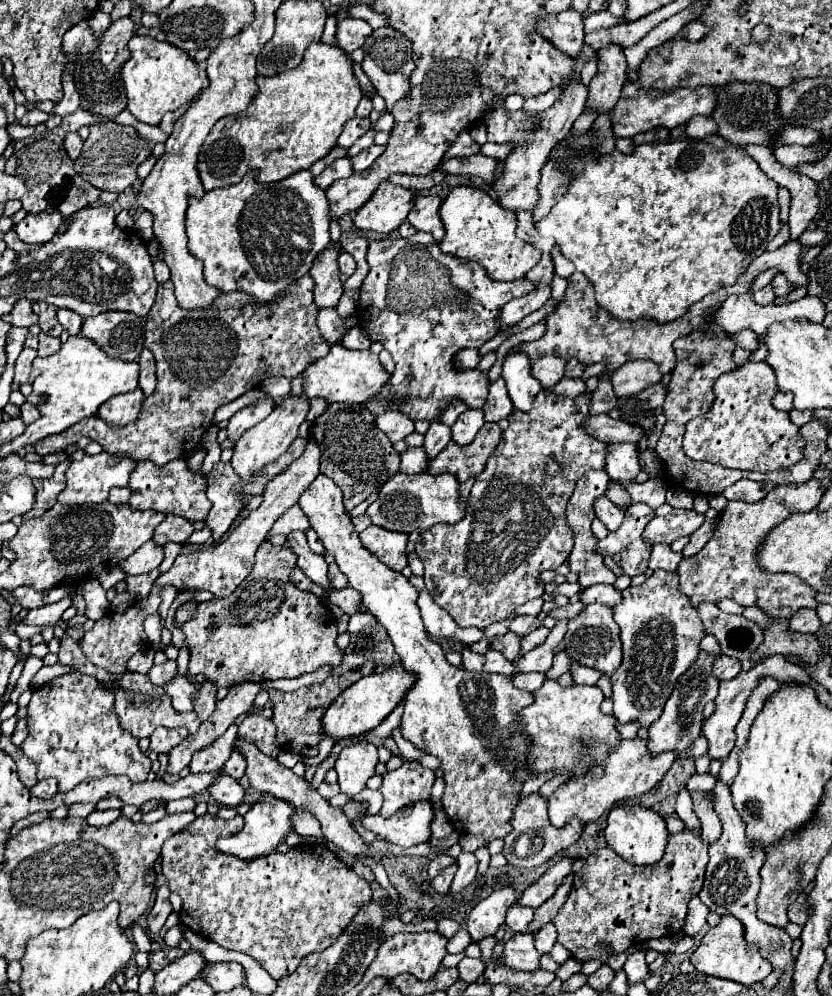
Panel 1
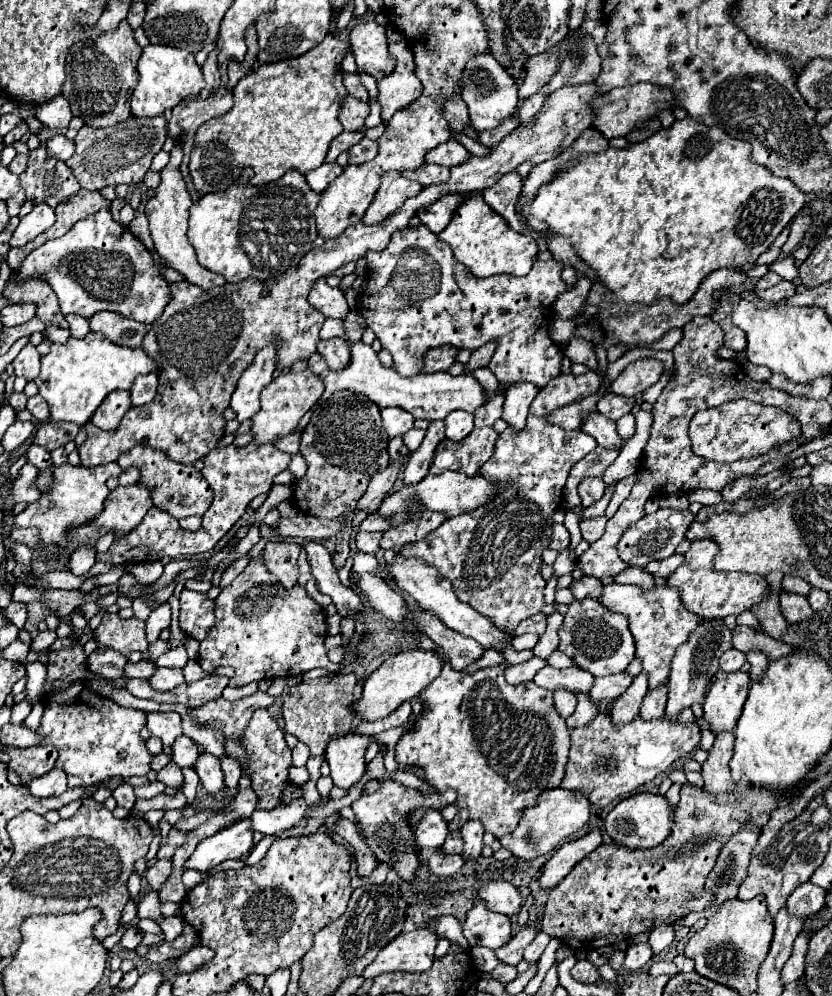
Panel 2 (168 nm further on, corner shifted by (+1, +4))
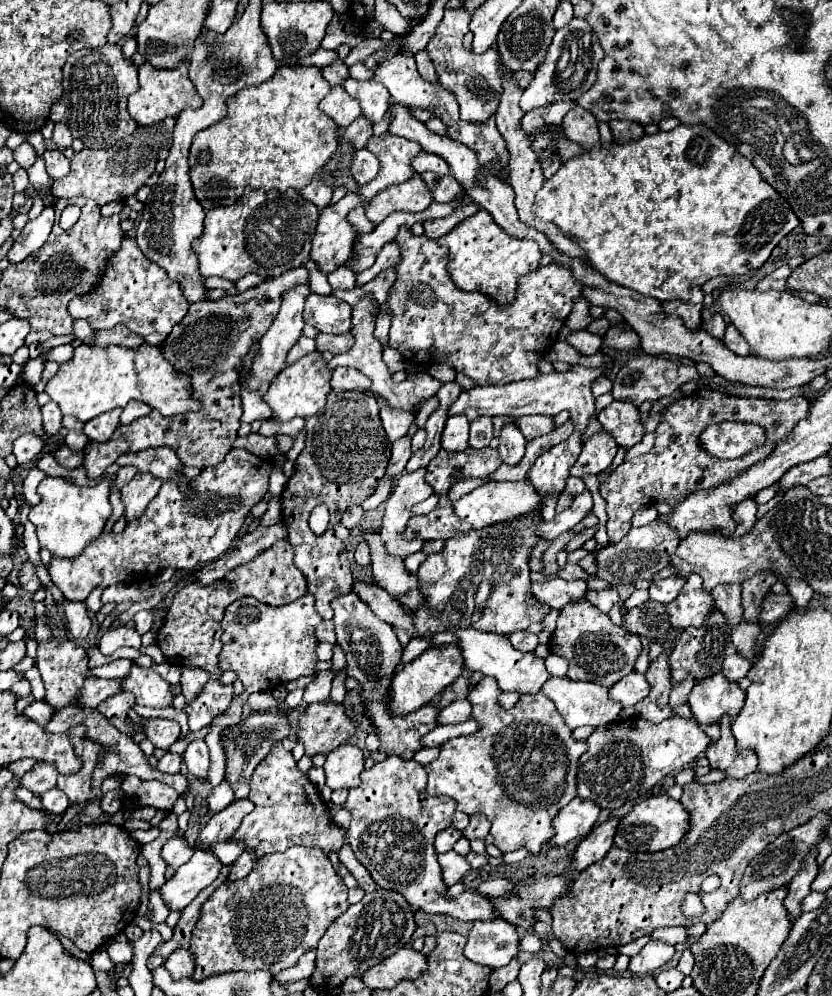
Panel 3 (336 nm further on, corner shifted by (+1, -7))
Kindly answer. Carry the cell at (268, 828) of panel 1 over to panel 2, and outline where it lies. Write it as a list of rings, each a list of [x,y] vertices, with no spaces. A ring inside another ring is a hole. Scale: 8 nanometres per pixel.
[[[240,820],[240,824],[232,824],[232,828],[224,828],[212,838],[204,838],[192,856],[184,862],[184,870],[208,872],[214,866],[240,858],[252,848],[252,830],[248,830],[250,820]]]

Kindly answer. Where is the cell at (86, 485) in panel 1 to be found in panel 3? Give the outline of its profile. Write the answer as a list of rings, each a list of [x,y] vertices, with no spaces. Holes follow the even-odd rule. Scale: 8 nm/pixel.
[[[46,477],[38,485],[38,495],[42,501],[28,513],[30,523],[36,527],[40,547],[48,549],[52,555],[60,555],[60,559],[76,559],[88,547],[88,543],[102,533],[106,519],[112,515],[108,493],[110,481],[82,489],[64,477]]]

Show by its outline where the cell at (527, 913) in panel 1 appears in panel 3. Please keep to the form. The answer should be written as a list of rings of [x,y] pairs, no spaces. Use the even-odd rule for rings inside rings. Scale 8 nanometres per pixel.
[[[388,755],[384,761],[362,771],[362,783],[350,789],[342,807],[352,813],[348,843],[356,859],[370,871],[372,879],[382,889],[402,893],[410,905],[426,913],[446,913],[462,921],[490,921],[496,917],[492,897],[474,889],[450,901],[442,897],[446,885],[432,843],[438,831],[452,825],[456,801],[450,797],[426,795],[426,771],[420,763]]]

